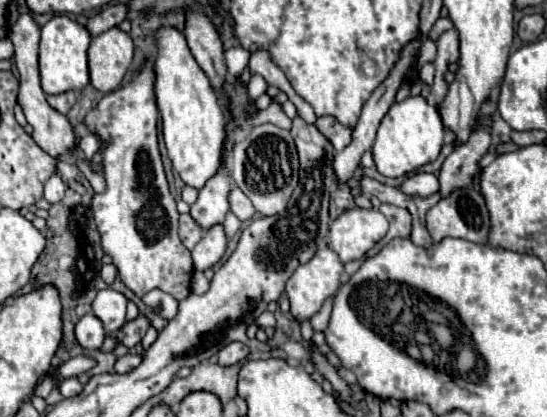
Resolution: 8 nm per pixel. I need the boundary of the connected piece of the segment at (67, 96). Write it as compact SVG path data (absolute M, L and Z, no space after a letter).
M66 91L66 93L58 93L58 95L48 95L48 103L58 109L62 115L66 115L70 111L70 107L76 103L76 91Z

